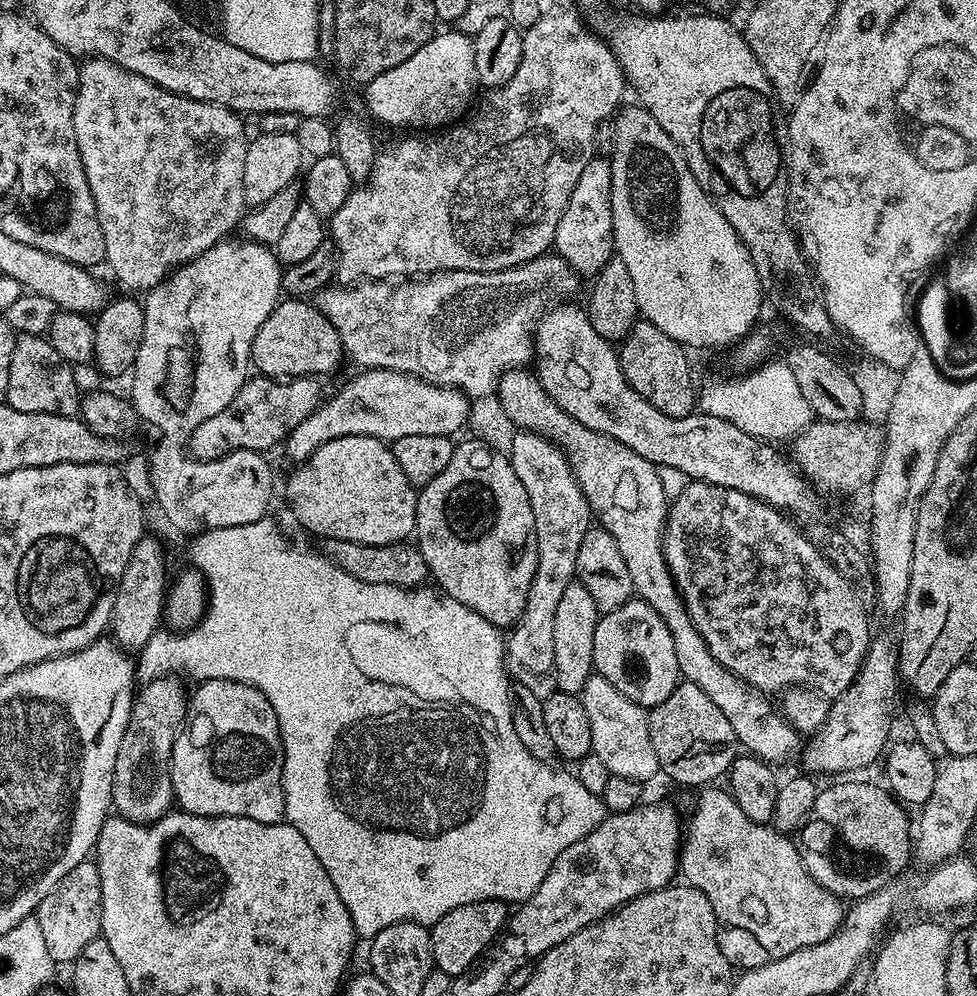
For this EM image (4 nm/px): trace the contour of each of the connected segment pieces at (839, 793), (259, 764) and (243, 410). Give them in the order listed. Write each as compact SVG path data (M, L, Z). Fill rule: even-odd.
M844 778L841 784L832 784L829 788L821 787L814 802L811 819L820 820L823 824L836 824L844 836L848 832L856 832L856 844L860 848L872 848L876 844L876 852L884 852L884 856L892 856L892 872L898 877L896 870L902 873L910 864L910 857L914 852L914 828L908 825L905 805L901 804L887 787L879 788L876 784L867 784L860 778Z
M206 680L199 685L200 688L195 693L191 693L188 702L188 714L182 727L176 733L174 750L170 761L170 771L172 773L172 794L175 803L183 811L193 812L196 816L245 816L254 818L254 822L266 822L267 824L279 824L285 819L284 815L284 743L280 737L280 727L278 718L274 714L274 706L258 690L249 684L234 682L233 680Z
M259 374L249 377L230 405L194 430L189 440L189 451L199 460L214 461L232 452L260 452L274 445L277 447L294 426L314 411L312 383L315 380L315 377L295 377L281 382Z

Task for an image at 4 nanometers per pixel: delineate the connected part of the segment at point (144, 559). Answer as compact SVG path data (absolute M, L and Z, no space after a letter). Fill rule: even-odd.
M152 534L144 535L134 548L134 554L130 556L130 562L116 587L110 632L121 649L143 648L144 643L161 627L162 617L166 612L166 587L170 580L167 576L164 570L163 546Z

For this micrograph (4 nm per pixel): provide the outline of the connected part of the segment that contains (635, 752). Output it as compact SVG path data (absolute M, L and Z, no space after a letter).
M599 674L588 677L584 689L579 693L586 706L586 718L590 718L592 755L602 758L609 774L647 782L658 776L660 763L654 754L654 742L650 742L648 712L626 694L622 694Z

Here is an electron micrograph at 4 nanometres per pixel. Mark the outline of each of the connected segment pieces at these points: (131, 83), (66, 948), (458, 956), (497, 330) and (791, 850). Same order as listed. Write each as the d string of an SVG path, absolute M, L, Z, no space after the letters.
M88 58L79 65L79 69L80 85L76 88L74 102L74 138L78 142L78 154L82 154L86 182L90 182L90 192L94 194L94 206L104 235L104 258L107 267L112 267L113 274L126 287L137 288L140 294L144 294L167 279L173 270L190 263L229 234L235 233L232 232L235 228L237 231L246 211L242 170L246 170L246 150L250 136L244 133L244 124L240 121L243 119L226 106L179 96L109 60Z
M95 859L78 862L78 866L74 866L74 870L63 876L54 890L50 890L46 898L42 898L34 915L38 926L42 926L42 935L46 941L46 950L50 950L50 958L60 966L74 962L78 954L82 954L82 950L101 935L102 882Z
M483 900L450 910L450 914L431 925L432 962L450 978L461 976L487 952L489 944L501 935L510 915L509 905L502 900Z
M545 254L505 272L438 272L411 282L329 286L316 293L314 306L335 326L345 357L360 364L356 366L361 369L394 370L443 388L457 388L469 398L491 397L505 372L533 363L534 333L541 316L549 306L568 302L564 300L579 290L580 280L581 273L575 272L563 258Z
M708 786L701 791L704 793L697 798L692 817L689 820L687 817L678 872L683 883L702 890L702 894L710 898L724 957L737 969L747 970L786 958L786 954L794 954L794 950L826 942L844 922L846 908L842 900L823 889L807 873L797 841L791 835L777 832L771 823L759 824L746 818L732 793L716 787L720 786Z

